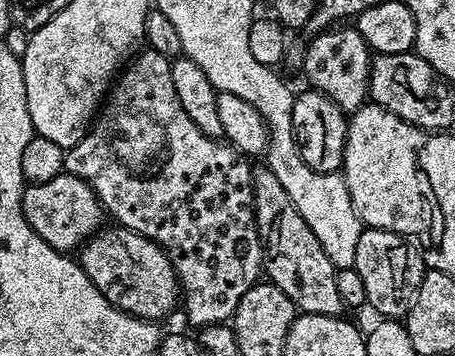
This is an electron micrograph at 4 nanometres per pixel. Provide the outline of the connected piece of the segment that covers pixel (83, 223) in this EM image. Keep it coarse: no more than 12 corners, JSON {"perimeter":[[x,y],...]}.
{"perimeter":[[82,178],[28,184],[24,219],[72,254],[105,227],[106,211]]}

